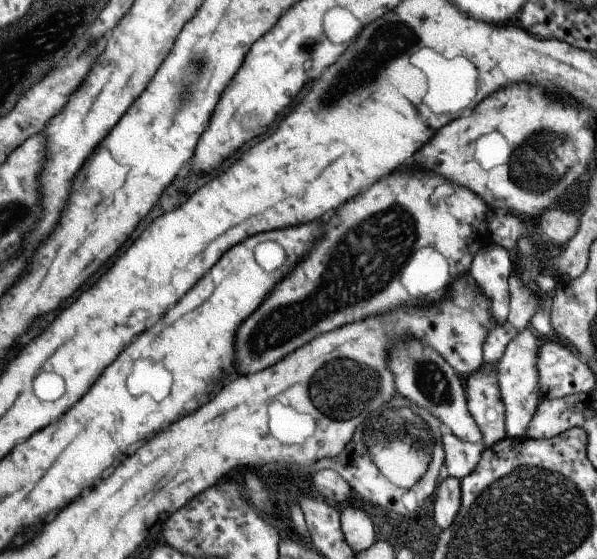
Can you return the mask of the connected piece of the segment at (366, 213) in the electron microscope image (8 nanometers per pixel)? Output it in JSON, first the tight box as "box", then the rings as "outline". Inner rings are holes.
{"box":[236,173,490,373],"outline":[[[392,173],[382,177],[376,185],[358,193],[356,199],[346,201],[336,209],[326,221],[322,231],[324,237],[316,241],[306,259],[302,259],[272,289],[252,317],[244,319],[244,325],[240,325],[240,331],[236,333],[238,369],[244,373],[266,369],[316,335],[370,315],[380,315],[406,305],[426,307],[440,303],[445,292],[453,292],[461,284],[474,254],[483,251],[490,241],[484,235],[487,233],[485,213],[488,210],[488,205],[476,193],[430,173]],[[416,245],[436,249],[446,259],[449,272],[448,285],[422,299],[408,297],[396,279],[398,269],[404,266],[406,257],[416,250]]]}

